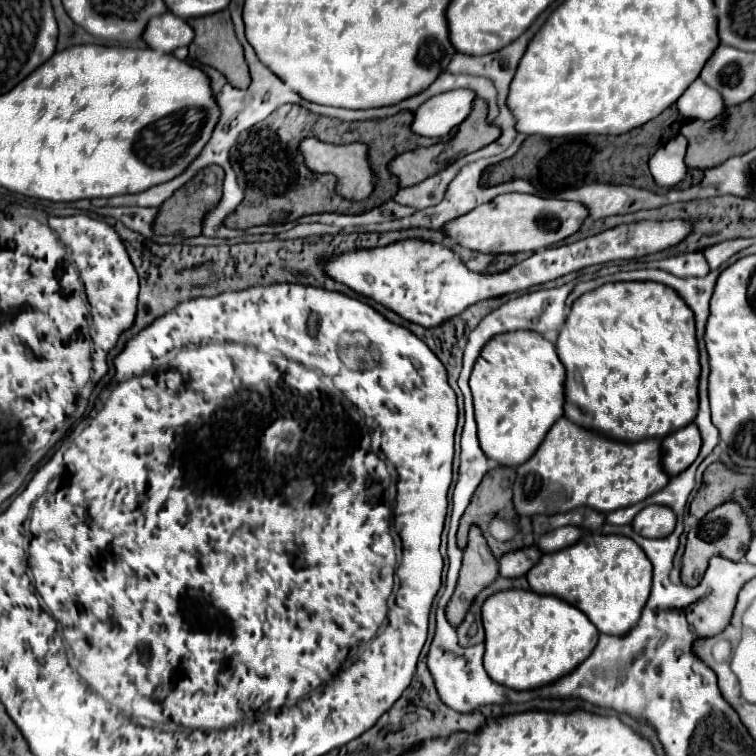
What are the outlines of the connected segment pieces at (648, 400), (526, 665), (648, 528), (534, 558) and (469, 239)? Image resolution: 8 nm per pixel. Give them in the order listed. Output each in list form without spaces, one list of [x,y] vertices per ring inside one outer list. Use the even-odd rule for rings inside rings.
[[[659,282],[603,284],[573,302],[555,346],[567,370],[565,416],[579,426],[633,442],[663,438],[695,420],[701,374],[695,320],[691,308],[673,288]]]
[[[509,588],[491,594],[481,606],[485,628],[485,670],[487,674],[513,690],[529,690],[549,684],[583,662],[597,644],[599,630],[589,618],[557,596],[537,594],[533,590]]]
[[[651,504],[635,516],[633,530],[645,538],[665,538],[673,532],[675,524],[677,524],[677,518],[671,508]]]
[[[533,544],[529,548],[521,548],[521,550],[513,550],[501,556],[499,560],[499,574],[505,578],[517,578],[517,576],[525,576],[541,558],[541,550]]]
[[[501,194],[477,206],[469,214],[445,224],[445,232],[461,246],[479,252],[537,252],[575,234],[589,218],[589,210],[579,202],[541,198],[533,194]]]

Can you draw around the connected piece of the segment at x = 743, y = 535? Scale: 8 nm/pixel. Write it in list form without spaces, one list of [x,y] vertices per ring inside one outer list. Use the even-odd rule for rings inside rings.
[[[725,502],[717,508],[713,508],[697,528],[693,528],[687,534],[687,546],[685,546],[685,554],[683,554],[683,568],[681,568],[681,580],[687,586],[695,586],[709,564],[711,556],[723,556],[729,558],[733,562],[739,562],[751,542],[751,528],[749,528],[749,520],[747,514],[743,514],[741,506],[737,502]]]

